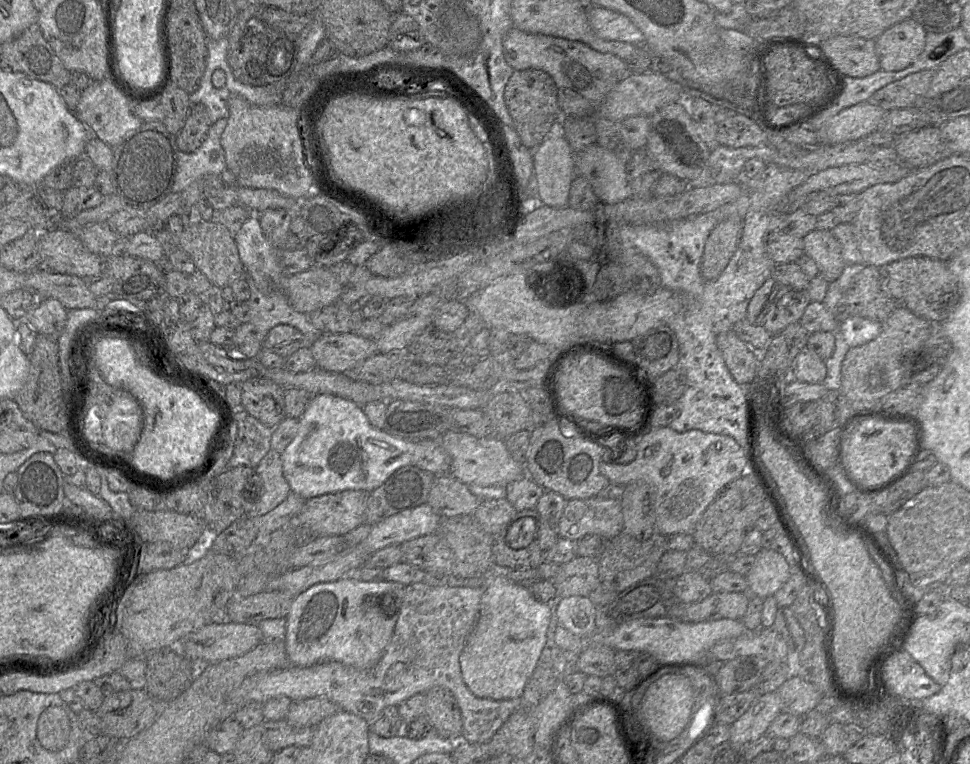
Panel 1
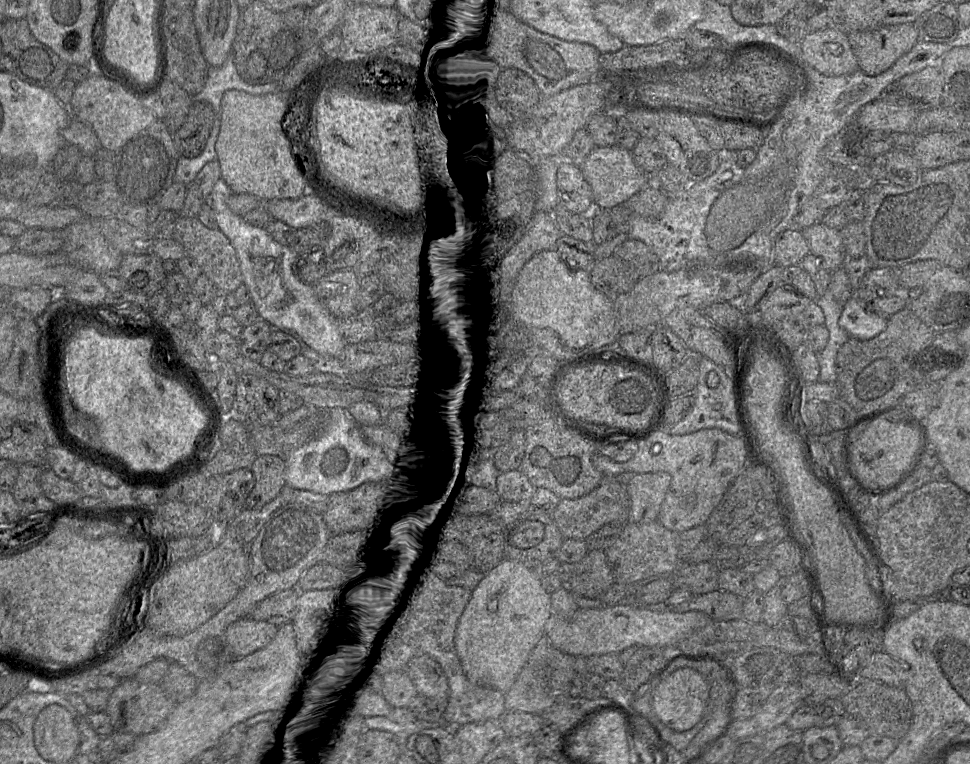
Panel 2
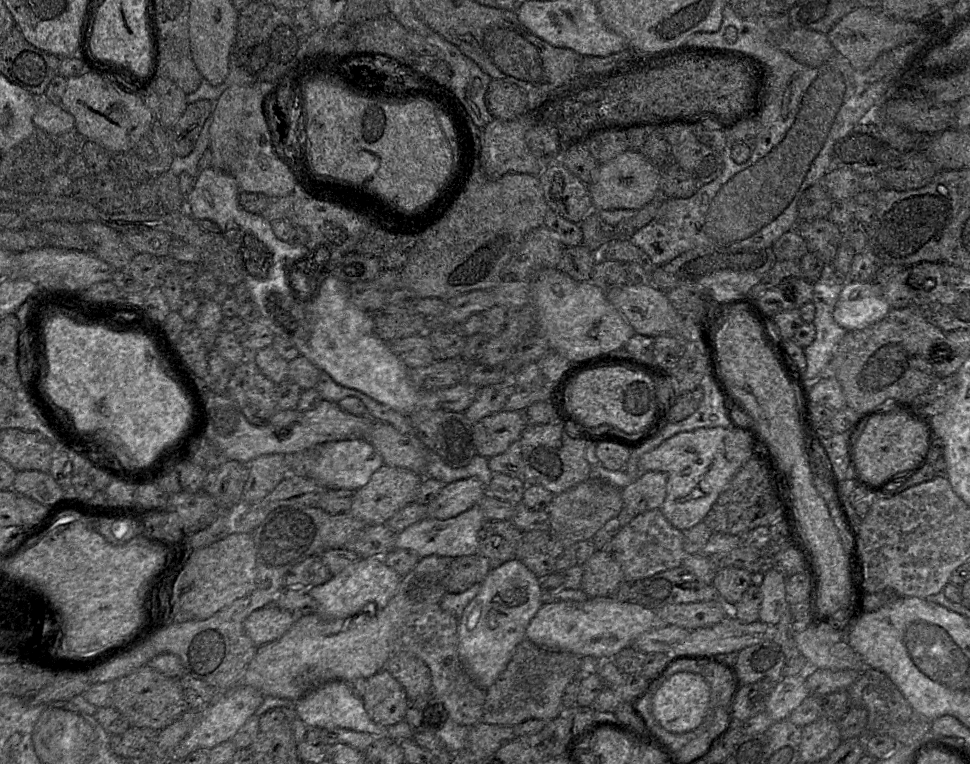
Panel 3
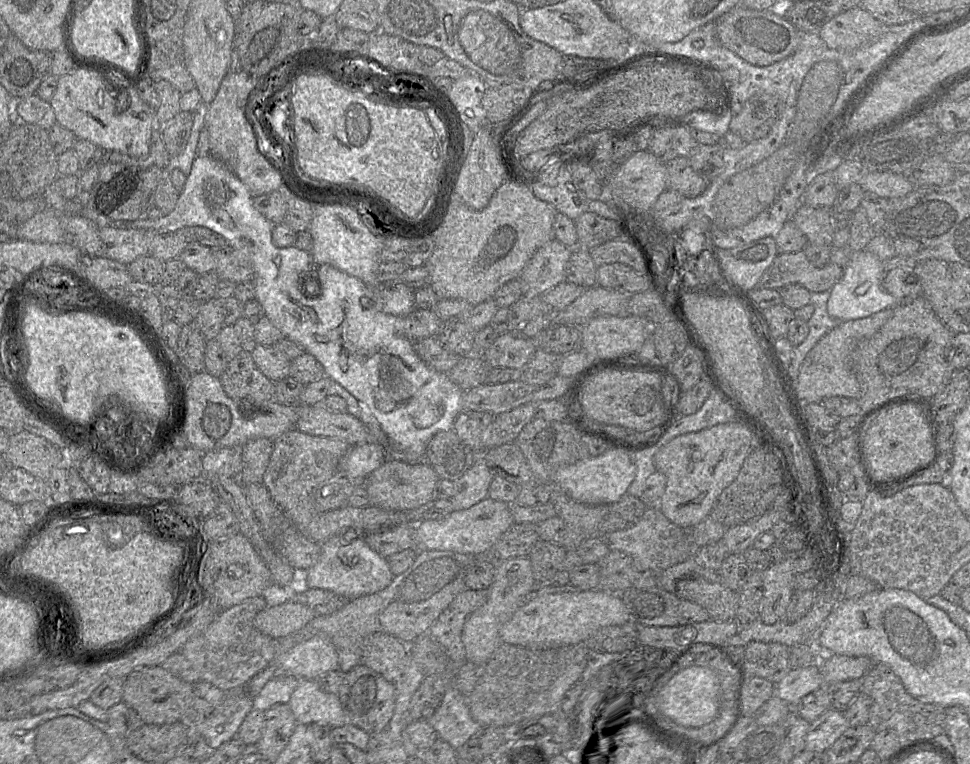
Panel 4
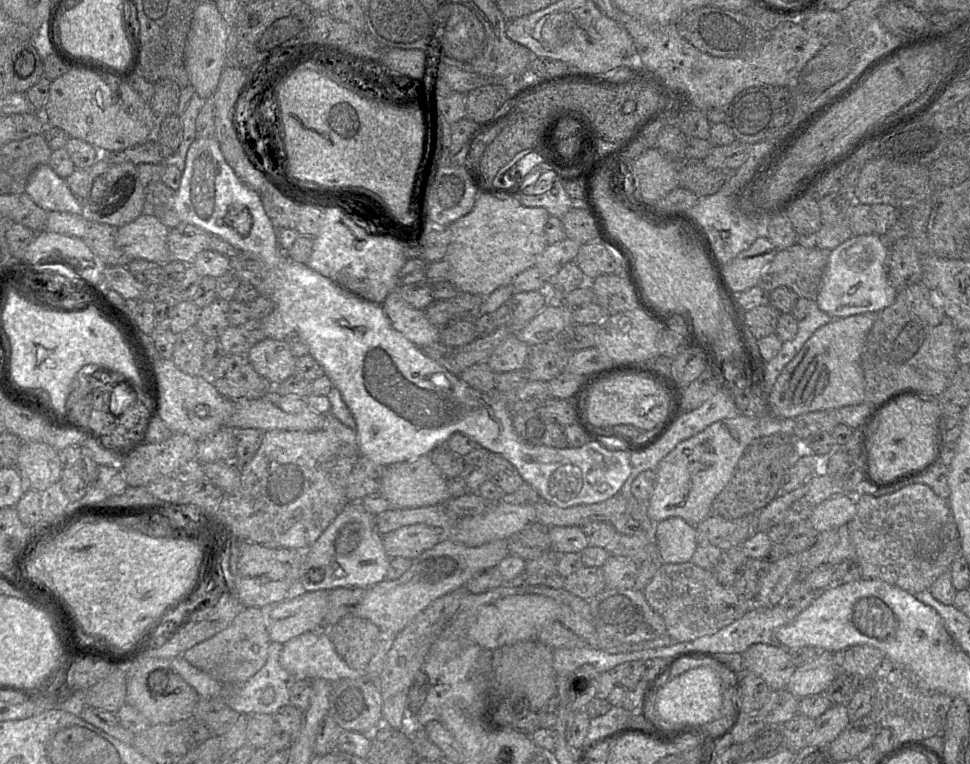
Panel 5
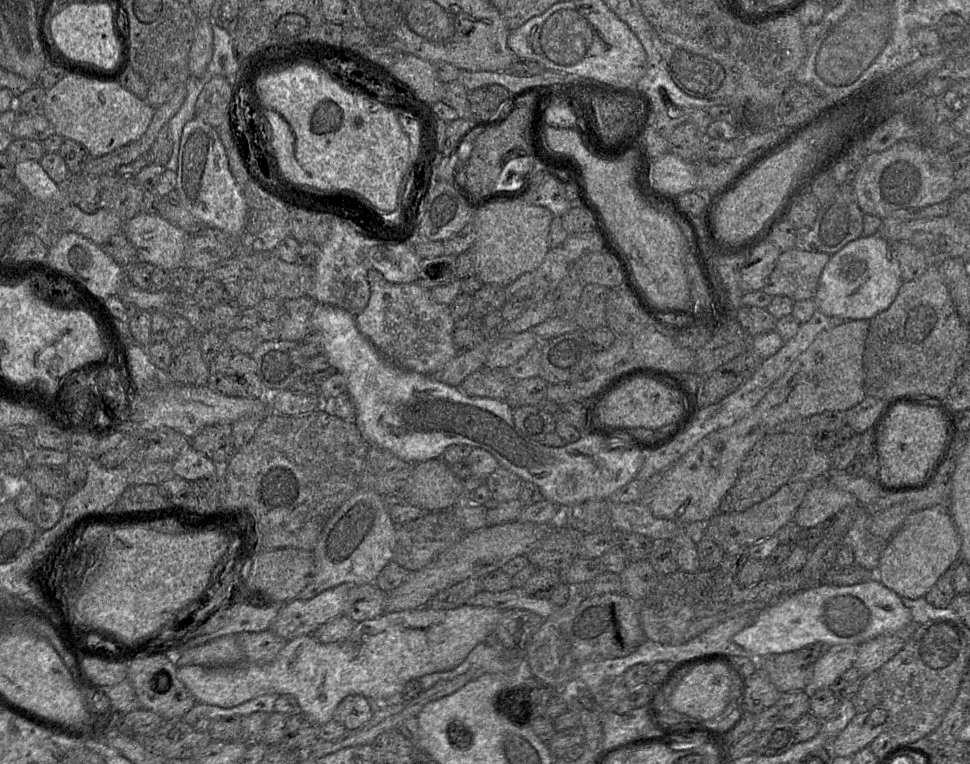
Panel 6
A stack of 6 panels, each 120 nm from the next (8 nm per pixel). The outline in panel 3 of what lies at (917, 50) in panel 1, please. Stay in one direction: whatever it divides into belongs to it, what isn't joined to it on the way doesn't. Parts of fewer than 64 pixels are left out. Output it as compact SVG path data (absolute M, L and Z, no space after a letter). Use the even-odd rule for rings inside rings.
M858 7L841 18L827 33L836 53L846 58L859 71L867 70L885 51L920 38L917 22L895 20L879 8Z

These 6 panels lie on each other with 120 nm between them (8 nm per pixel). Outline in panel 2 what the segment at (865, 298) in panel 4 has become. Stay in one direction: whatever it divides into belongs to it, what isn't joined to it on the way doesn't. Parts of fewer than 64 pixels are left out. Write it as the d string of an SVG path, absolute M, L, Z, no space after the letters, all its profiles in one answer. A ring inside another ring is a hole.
M853 295L843 305L838 323L850 338L869 340L885 330L887 319L867 309Z

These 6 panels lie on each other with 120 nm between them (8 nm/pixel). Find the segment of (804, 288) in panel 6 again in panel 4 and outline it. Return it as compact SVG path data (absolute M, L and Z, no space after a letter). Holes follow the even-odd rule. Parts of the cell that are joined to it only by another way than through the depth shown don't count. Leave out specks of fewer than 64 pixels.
M803 250L779 253L761 277L757 288L779 290L786 285L799 284L810 292L824 292L831 290L843 273L841 266L831 262L821 268L815 267Z

